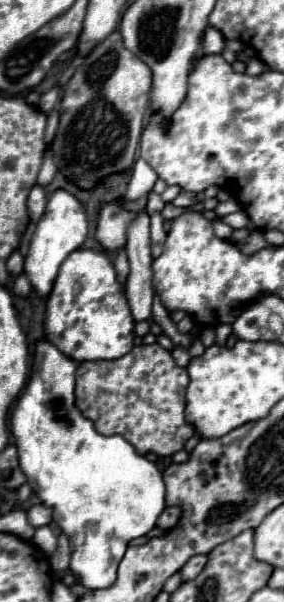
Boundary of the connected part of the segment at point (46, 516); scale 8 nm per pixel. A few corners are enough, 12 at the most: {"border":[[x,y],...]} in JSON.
{"border":[[36,504],[28,510],[34,528],[52,522],[50,506]]}

